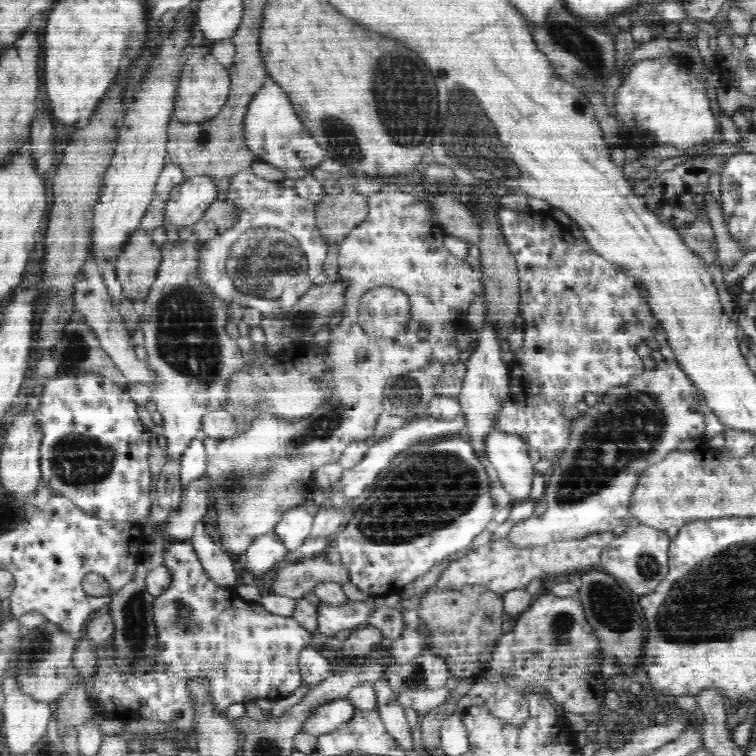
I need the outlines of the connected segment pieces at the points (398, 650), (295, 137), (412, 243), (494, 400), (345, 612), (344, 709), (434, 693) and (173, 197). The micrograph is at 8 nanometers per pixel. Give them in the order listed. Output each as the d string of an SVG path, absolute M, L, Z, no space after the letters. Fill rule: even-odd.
M406 609L403 615L404 621L407 622L406 632L389 644L391 658L394 658L394 661L400 665L412 663L424 650L424 638L417 625L420 622L419 611Z
M270 76L265 78L263 88L255 94L248 108L244 130L248 149L255 151L256 160L272 164L282 172L312 169L327 158L326 151L304 128L287 94Z
M377 192L376 194L370 195L367 197L367 203L369 206L368 218L361 222L359 225L356 225L356 228L351 230L351 233L344 238L343 242L339 244L338 250L338 276L346 278L346 292L344 292L344 306L338 310L338 314L342 316L342 322L338 324L336 330L332 330L332 362L336 366L336 374L332 374L332 382L336 382L334 386L334 394L330 400L324 402L324 406L320 406L312 416L308 418L300 418L300 422L284 422L276 416L270 418L270 414L260 414L259 417L256 417L256 422L252 422L250 430L246 434L236 434L232 438L228 439L215 439L212 437L202 437L206 452L207 452L207 469L206 477L210 479L212 483L212 490L210 490L210 496L214 496L214 506L216 507L216 512L218 512L218 531L220 532L220 542L219 544L224 548L228 554L230 554L233 559L240 558L246 554L246 550L250 548L250 544L258 536L264 534L269 534L274 532L276 526L281 522L281 519L284 517L284 514L287 510L295 509L296 506L300 506L303 502L307 501L307 498L312 495L312 492L318 487L317 483L313 480L315 470L324 466L324 464L338 462L342 451L348 446L349 442L352 441L365 441L369 436L372 436L374 432L374 426L380 418L380 414L385 411L383 406L384 402L384 389L388 380L391 378L399 377L400 375L406 374L406 372L411 370L418 370L423 366L431 365L436 362L437 364L448 364L456 362L460 358L460 350L456 345L456 332L466 328L467 320L466 315L468 314L468 306L474 302L476 296L482 296L483 294L483 277L482 273L473 269L464 258L458 258L454 256L445 246L444 238L446 234L444 230L440 228L440 225L437 224L436 211L435 207L432 206L432 195L422 193L422 194L402 194L402 192ZM378 287L390 287L401 290L405 293L405 296L408 297L410 314L408 323L405 324L405 330L401 332L400 335L397 335L396 338L392 337L378 337L376 335L369 335L365 332L362 332L360 324L358 323L359 310L360 310L360 301L362 295L368 291ZM418 332L428 332L426 336L418 336Z
M488 320L488 322L486 322L486 326L484 326L484 328L482 328L482 332L480 332L480 338L478 338L478 344L476 344L476 350L474 350L474 352L472 352L472 356L470 356L470 358L467 359L467 361L465 362L466 364L466 374L465 374L465 379L464 382L462 384L462 388L461 391L459 392L457 399L458 399L458 404L460 405L460 410L462 410L462 413L464 415L464 418L467 419L467 432L468 432L468 442L471 443L471 445L473 447L475 447L475 451L476 454L479 455L479 458L483 460L483 462L487 463L487 467L489 467L489 471L491 471L491 475L493 475L493 484L491 485L491 494L494 495L495 499L496 499L496 511L500 510L501 508L504 508L510 504L513 504L515 502L515 500L513 500L508 493L505 492L505 488L503 487L503 485L501 484L500 481L495 480L495 475L493 474L493 471L490 469L490 466L488 465L488 460L487 460L487 456L485 455L485 436L487 434L490 434L493 432L495 428L495 425L493 424L493 415L497 414L497 408L501 406L501 401L502 399L505 397L505 393L506 393L506 389L509 386L509 364L505 364L502 361L502 355L500 356L500 354L502 354L502 331L498 330L498 328L496 326L490 326L490 320Z
M374 597L372 601L348 601L340 606L320 602L317 629L326 636L334 637L340 630L355 630L368 625L370 613L387 603L385 597Z
M346 696L332 699L314 709L314 712L302 724L302 731L318 738L336 730L341 724L348 722L355 713L355 705Z
M418 685L405 691L400 691L396 695L397 701L404 708L418 709L418 713L422 717L439 704L442 704L450 694L452 694L452 689L448 689L446 685L433 689Z
M194 175L170 193L164 210L164 220L177 230L196 224L206 208L218 200L216 180L210 175Z

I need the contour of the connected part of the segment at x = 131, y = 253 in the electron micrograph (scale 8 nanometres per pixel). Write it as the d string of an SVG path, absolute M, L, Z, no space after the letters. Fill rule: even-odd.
M139 228L129 235L114 263L124 297L144 302L156 278L160 255L150 232Z

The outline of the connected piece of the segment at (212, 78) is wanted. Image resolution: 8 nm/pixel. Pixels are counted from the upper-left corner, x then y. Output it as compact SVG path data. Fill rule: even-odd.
M188 46L183 74L179 80L175 115L183 123L200 123L214 118L226 105L231 88L231 74L217 62L210 46Z

